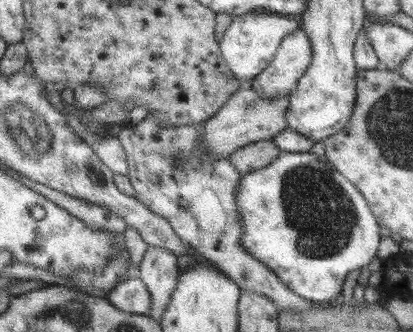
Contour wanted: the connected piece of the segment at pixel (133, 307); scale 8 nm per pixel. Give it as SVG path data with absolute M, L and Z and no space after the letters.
M137 275L117 284L107 299L115 308L133 314L146 315L151 308L151 293Z

